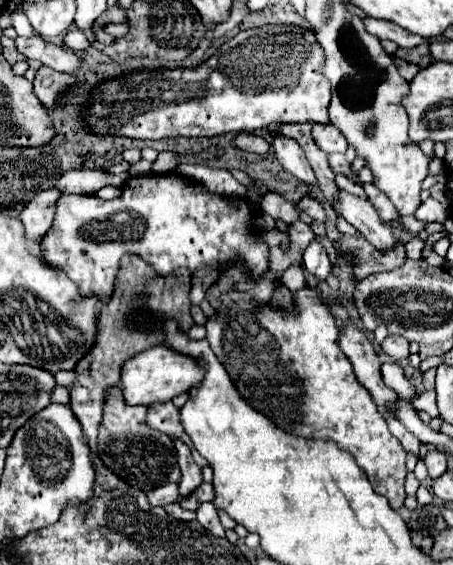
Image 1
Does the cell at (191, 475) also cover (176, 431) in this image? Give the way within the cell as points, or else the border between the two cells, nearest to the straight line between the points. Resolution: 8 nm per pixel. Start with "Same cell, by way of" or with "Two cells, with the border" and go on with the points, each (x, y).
Two cells, with the border (173, 439), (183, 440), (186, 443), (186, 446), (190, 448), (194, 462), (196, 462), (196, 464), (199, 467), (202, 467), (203, 469)

